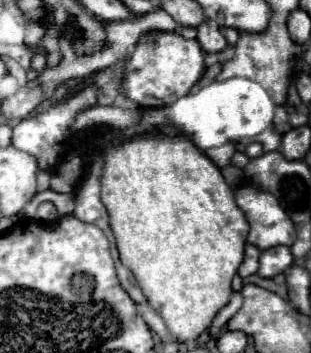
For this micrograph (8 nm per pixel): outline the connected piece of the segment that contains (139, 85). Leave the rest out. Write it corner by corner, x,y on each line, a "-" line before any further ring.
146,33
140,37
134,55
124,73
126,97
140,107
164,107
190,93
206,69
206,53
196,39
184,39
180,33

